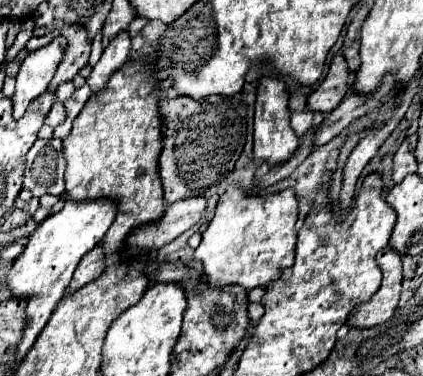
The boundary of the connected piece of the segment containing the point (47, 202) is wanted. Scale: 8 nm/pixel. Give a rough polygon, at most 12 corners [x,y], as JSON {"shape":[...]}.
{"shape":[[43,195],[33,221],[39,223],[49,215],[59,197]]}

